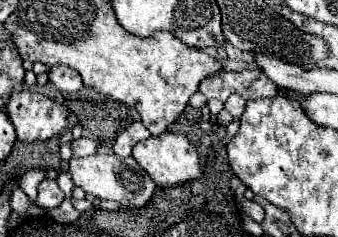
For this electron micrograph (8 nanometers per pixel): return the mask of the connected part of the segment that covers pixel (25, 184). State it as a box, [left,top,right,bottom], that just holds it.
[19,170,45,204]

